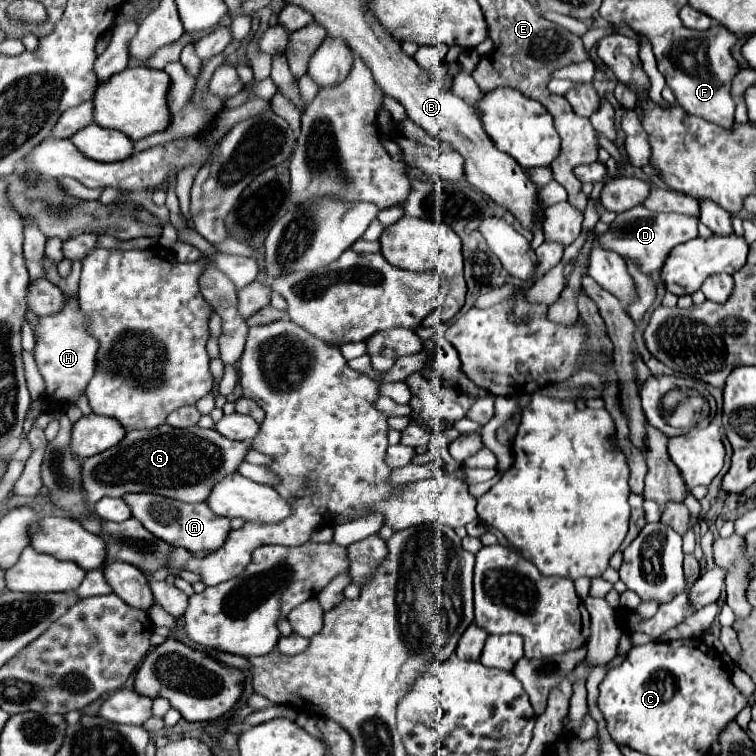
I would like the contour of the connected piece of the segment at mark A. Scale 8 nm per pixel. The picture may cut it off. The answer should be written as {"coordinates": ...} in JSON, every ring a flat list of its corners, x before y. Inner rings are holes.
{"coordinates":[[130,492,130,494,124,494,122,500,130,506,132,516,136,520,140,520,142,526,150,534,156,534,156,538,160,538,172,546,182,546,190,552,202,552,202,550,214,552,216,548,220,548,220,544,224,544,224,538,230,532,230,520,212,514,212,510,206,504,188,506,184,502,180,504,176,500,170,500,170,498,158,496,158,494,150,494,150,492,138,492,138,494]]}

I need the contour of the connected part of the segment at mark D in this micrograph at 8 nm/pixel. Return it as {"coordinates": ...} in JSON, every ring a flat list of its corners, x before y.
{"coordinates":[[636,206,624,214,618,214,616,220,610,224,610,232,600,238,604,246,616,250,622,258,636,258,640,268,648,274,660,270,670,254,670,250,682,242,688,242,698,236,698,218,688,214,652,214,644,210,644,206]]}

